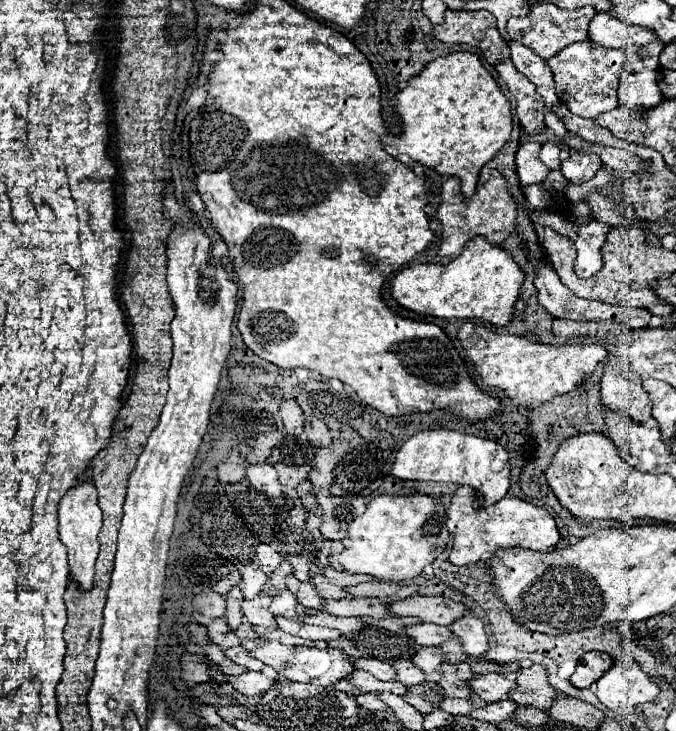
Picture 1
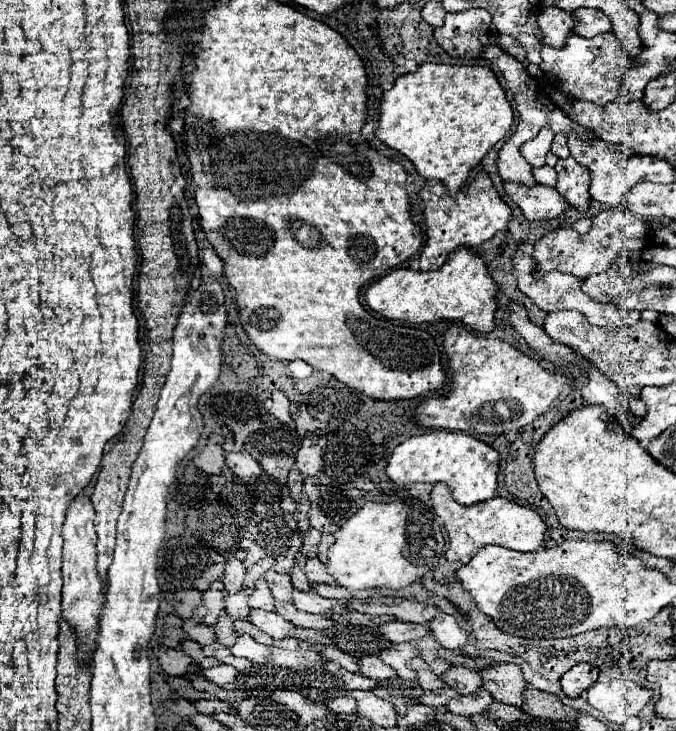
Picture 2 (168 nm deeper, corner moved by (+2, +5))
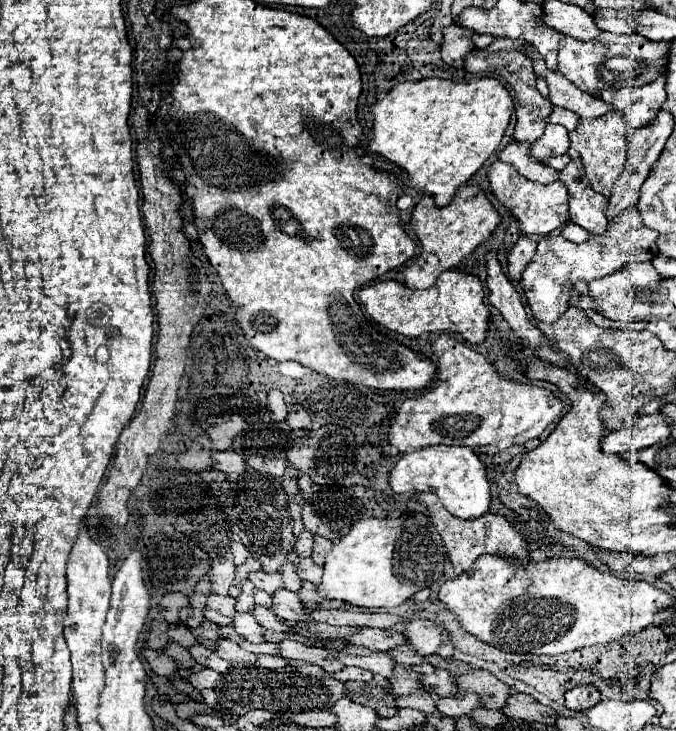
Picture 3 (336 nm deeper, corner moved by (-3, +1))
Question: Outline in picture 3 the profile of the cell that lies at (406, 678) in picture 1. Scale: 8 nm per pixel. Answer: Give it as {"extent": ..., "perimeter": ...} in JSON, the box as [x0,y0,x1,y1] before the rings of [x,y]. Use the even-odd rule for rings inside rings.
{"extent":[334,667,372,683],"perimeter":[[[344,667],[340,673],[334,673],[334,679],[338,681],[362,681],[362,683],[368,683],[372,681],[372,673],[370,671],[364,671],[360,667]]]}

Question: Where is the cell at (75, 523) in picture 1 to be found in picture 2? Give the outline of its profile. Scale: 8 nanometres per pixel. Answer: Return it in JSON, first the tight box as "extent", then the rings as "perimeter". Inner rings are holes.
{"extent":[61,495,105,659],"perimeter":[[[79,495],[69,503],[65,523],[63,523],[65,545],[63,545],[63,613],[61,617],[69,621],[71,627],[79,635],[79,659],[95,651],[99,615],[105,603],[105,587],[99,581],[97,569],[95,569],[97,533],[95,533],[93,519],[95,519],[95,509],[93,509],[91,499],[87,499],[85,495]]]}

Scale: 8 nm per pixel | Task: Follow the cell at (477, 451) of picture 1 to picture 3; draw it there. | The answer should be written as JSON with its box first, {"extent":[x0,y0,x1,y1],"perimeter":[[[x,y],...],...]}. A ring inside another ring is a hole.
{"extent":[390,445,490,519],"perimeter":[[[432,445],[402,455],[390,471],[390,487],[394,493],[430,491],[440,497],[450,515],[460,519],[478,519],[490,507],[490,481],[486,477],[486,467],[468,447]]]}

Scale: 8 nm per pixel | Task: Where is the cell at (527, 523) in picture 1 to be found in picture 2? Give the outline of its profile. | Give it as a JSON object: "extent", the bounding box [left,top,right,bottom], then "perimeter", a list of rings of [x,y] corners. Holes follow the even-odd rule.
{"extent":[431,483,547,561],"perimeter":[[[435,483],[431,493],[431,503],[435,513],[443,519],[449,545],[447,545],[447,561],[469,561],[481,547],[485,545],[501,545],[513,551],[537,551],[545,545],[547,525],[535,509],[517,505],[505,497],[495,497],[471,507],[463,507],[455,503],[451,495],[451,487],[443,483]]]}

